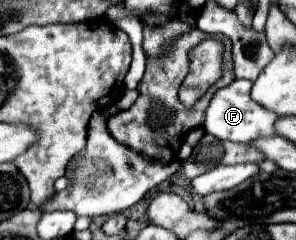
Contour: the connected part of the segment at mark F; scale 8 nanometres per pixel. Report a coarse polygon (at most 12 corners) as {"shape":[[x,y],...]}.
{"shape":[[235,79],[205,109],[203,129],[251,143],[275,135],[275,113],[251,97]]}

